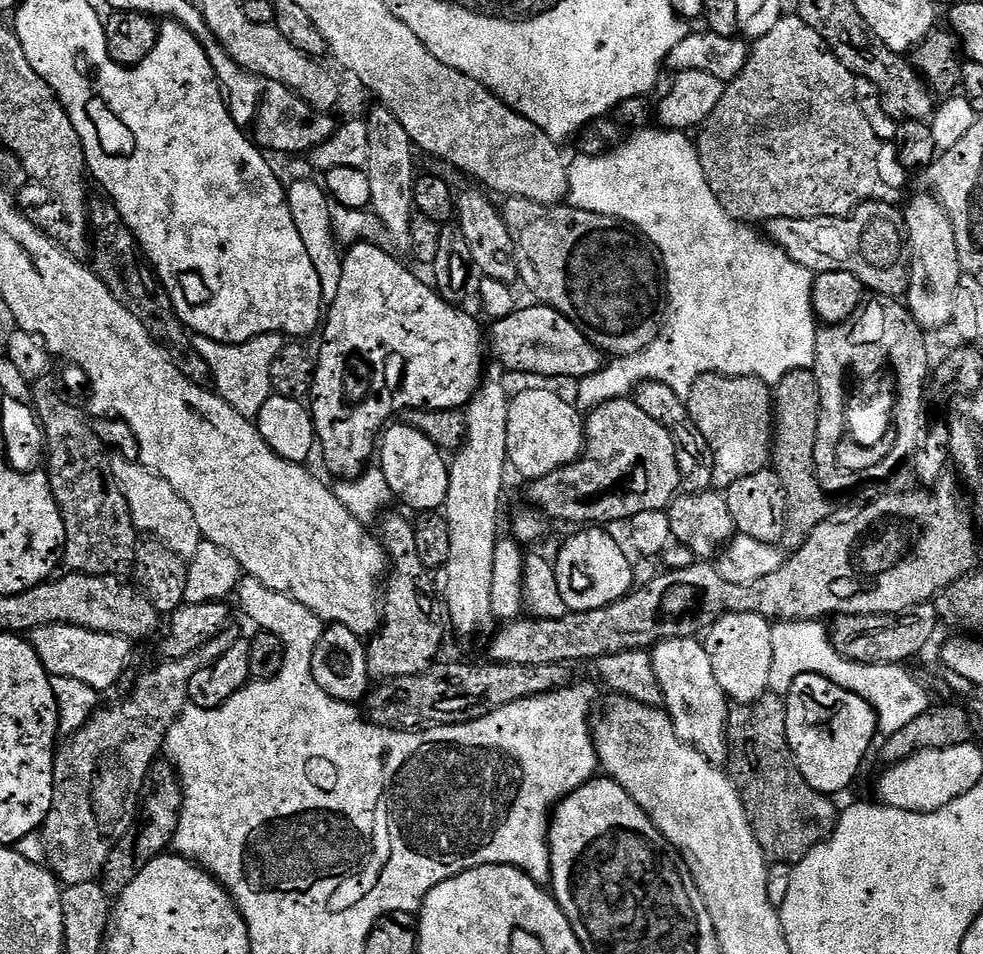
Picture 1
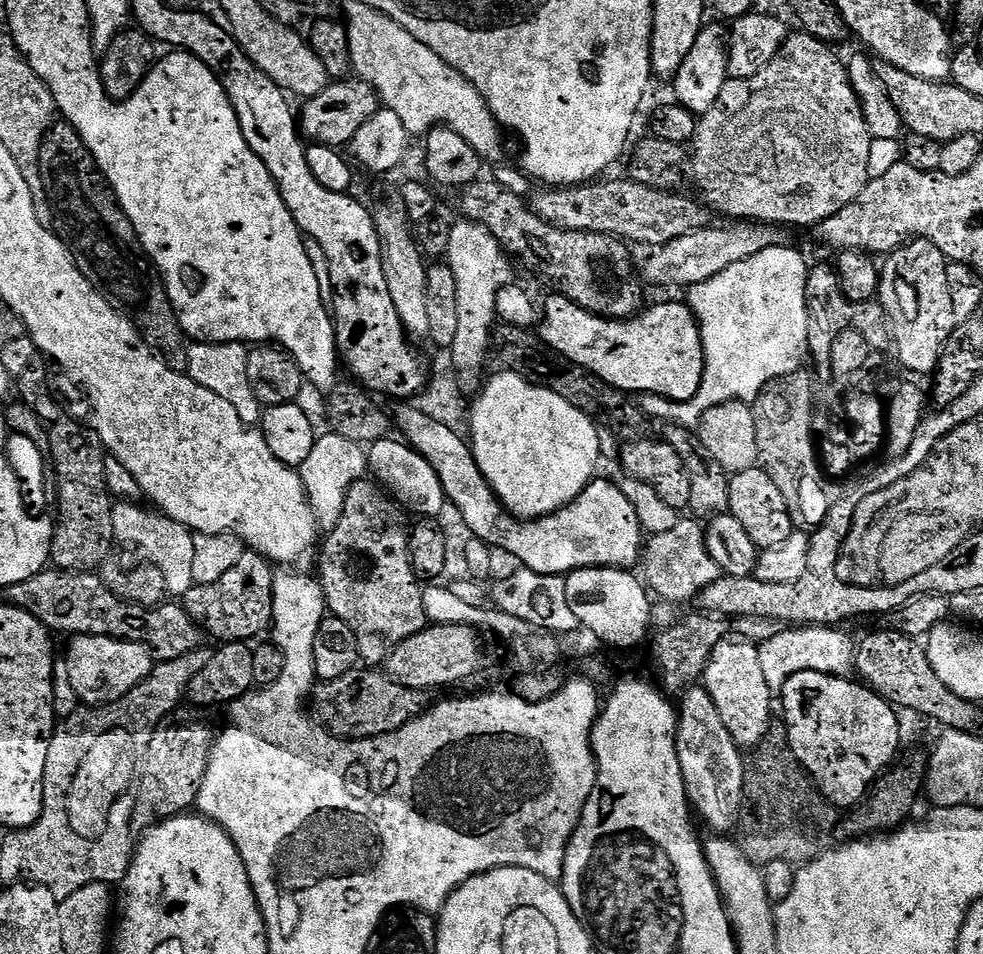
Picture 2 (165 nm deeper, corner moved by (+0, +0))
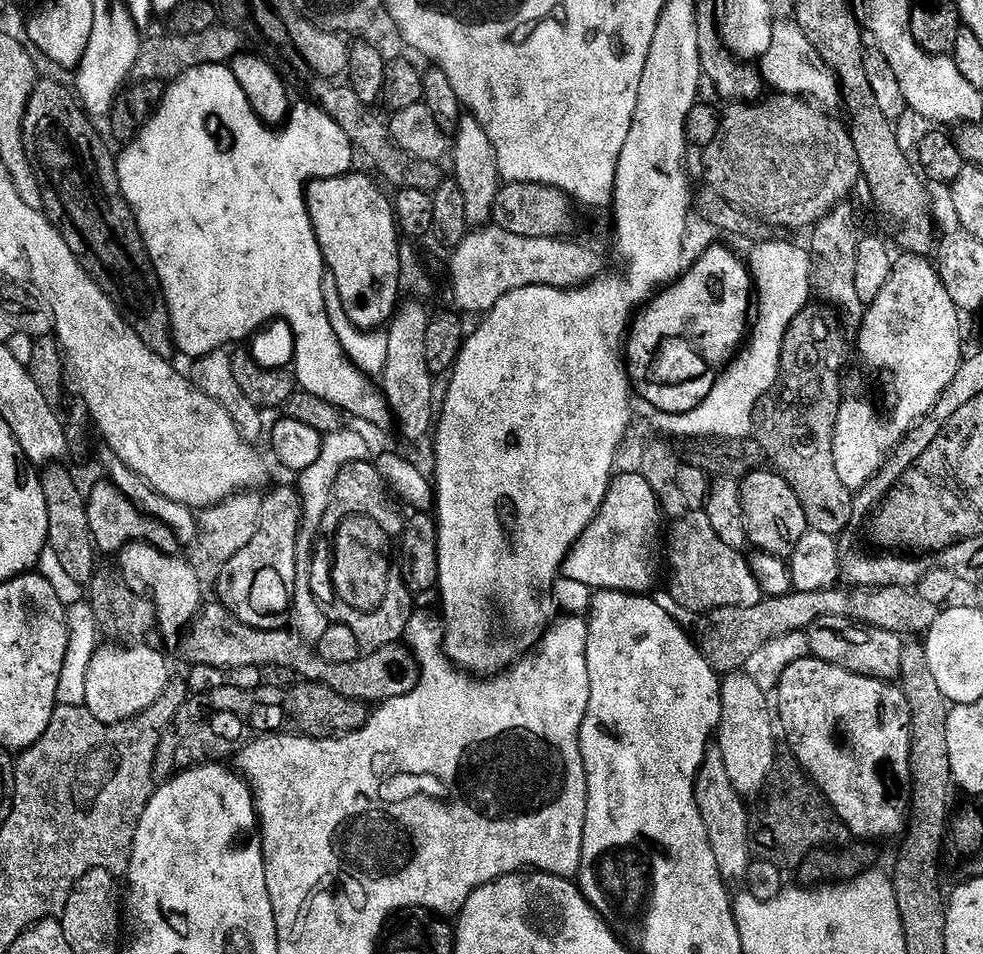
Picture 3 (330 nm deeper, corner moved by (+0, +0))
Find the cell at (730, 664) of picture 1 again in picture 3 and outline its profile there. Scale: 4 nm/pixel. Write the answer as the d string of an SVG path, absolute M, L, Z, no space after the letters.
M743 671L723 677L720 686L722 714L718 729L718 747L722 762L726 762L726 774L730 774L734 790L744 798L755 797L763 788L778 755L778 728L774 723L773 709L772 712L768 709L768 700L765 692L758 690L754 678L750 678Z

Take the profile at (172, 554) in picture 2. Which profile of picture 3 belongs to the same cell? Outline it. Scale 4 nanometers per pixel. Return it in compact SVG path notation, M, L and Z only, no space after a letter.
M133 542L118 553L118 571L130 590L147 596L156 608L158 632L164 636L179 637L202 607L200 576L180 556L167 556L149 544Z

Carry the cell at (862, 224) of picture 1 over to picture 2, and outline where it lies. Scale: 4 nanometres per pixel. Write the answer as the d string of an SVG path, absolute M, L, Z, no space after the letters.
M724 222L721 228L716 227L696 228L690 234L655 249L651 253L652 257L644 264L643 283L657 284L660 288L687 290L722 274L722 270L734 266L734 262L754 258L754 254L762 254L762 250L779 248L785 243L784 236L780 233L783 231L771 224Z

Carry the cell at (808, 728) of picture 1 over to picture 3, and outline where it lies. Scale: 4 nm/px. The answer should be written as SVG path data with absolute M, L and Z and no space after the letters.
M815 658L794 662L782 674L774 700L780 703L778 724L788 735L787 747L819 788L825 801L832 805L835 819L864 842L879 841L879 836L899 837L906 827L906 805L910 800L910 730L908 703L904 692L892 682L849 675L838 666Z

